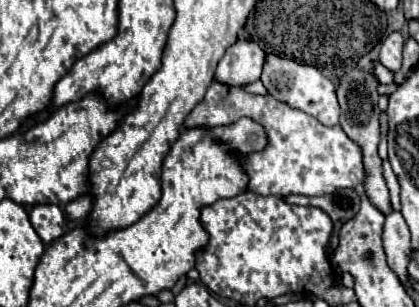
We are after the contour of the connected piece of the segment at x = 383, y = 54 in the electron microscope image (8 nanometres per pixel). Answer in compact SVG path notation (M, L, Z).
M393 32L391 36L387 36L381 43L379 52L379 62L391 70L397 72L401 68L401 50L403 50L403 36L399 32Z

